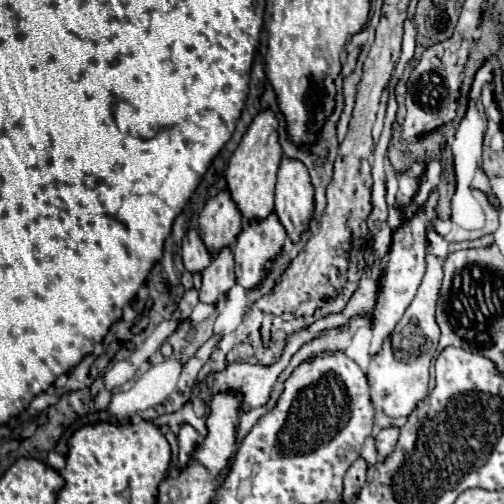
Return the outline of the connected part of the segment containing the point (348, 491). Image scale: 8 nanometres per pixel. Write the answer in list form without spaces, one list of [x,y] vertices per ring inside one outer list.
[[[357,458],[351,468],[345,474],[345,490],[343,490],[343,502],[349,502],[355,498],[355,494],[361,490],[365,484],[365,472],[367,472],[367,462],[363,458]]]

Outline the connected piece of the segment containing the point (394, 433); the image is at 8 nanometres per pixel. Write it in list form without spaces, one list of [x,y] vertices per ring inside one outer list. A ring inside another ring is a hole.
[[[393,426],[383,428],[383,430],[377,434],[377,438],[375,438],[379,454],[381,454],[381,456],[389,456],[389,454],[395,450],[397,438],[399,438],[399,428],[393,428]]]

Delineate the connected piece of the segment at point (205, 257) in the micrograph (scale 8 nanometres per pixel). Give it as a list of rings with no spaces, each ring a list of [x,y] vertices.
[[[189,228],[183,236],[181,258],[189,272],[201,272],[211,262],[211,252],[199,234],[199,228]]]

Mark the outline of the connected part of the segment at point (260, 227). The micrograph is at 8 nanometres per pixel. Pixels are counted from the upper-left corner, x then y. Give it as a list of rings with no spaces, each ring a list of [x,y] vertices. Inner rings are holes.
[[[275,212],[261,220],[261,224],[245,224],[231,246],[237,282],[247,290],[259,284],[263,278],[263,264],[281,252],[285,240],[285,228],[281,228],[281,220],[277,220]]]

